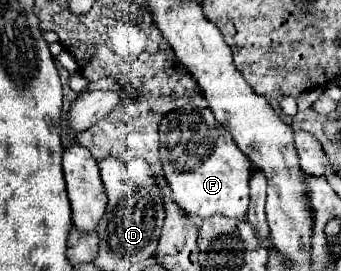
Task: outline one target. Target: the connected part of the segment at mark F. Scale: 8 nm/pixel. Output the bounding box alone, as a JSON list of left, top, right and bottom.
[159,110,249,218]

